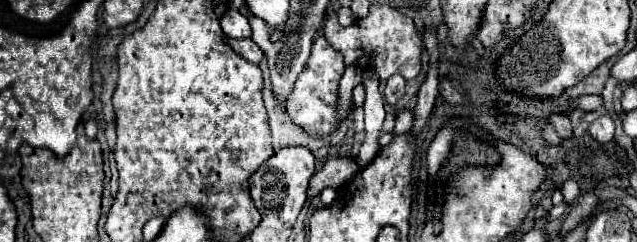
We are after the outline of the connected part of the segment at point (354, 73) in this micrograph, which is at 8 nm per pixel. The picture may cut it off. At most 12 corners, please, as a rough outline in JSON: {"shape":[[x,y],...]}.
{"shape":[[347,66],[341,78],[339,112],[349,112],[351,90],[361,84],[361,68]]}

